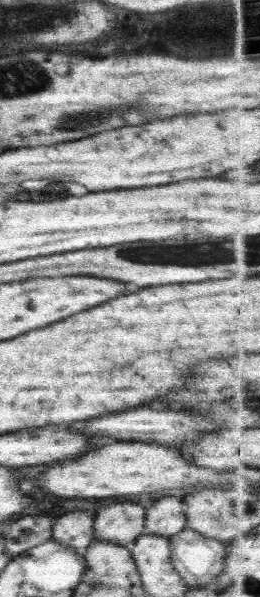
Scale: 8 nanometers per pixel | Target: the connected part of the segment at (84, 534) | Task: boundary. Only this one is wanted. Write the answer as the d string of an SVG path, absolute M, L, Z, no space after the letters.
M73 511L55 519L53 540L78 551L83 551L93 542L94 519L85 511Z

